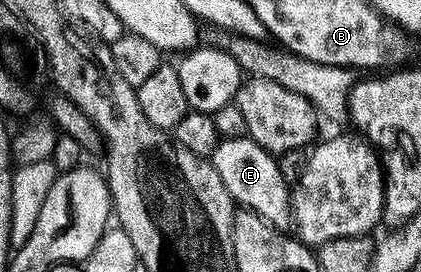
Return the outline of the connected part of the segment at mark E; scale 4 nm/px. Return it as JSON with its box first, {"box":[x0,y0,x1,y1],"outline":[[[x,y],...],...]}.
{"box":[212,139,291,229],"outline":[[[222,139],[216,145],[212,162],[224,189],[234,198],[239,208],[254,211],[271,227],[286,229],[291,226],[291,184],[281,175],[279,160],[264,150],[255,139]]]}

